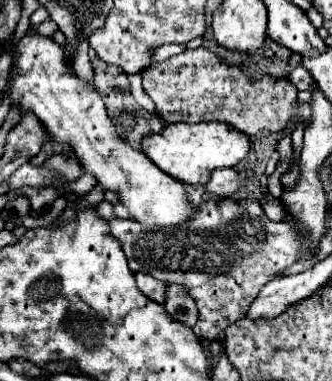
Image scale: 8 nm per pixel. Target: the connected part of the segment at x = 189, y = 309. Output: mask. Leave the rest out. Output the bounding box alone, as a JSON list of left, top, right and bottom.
[163,284,197,326]

